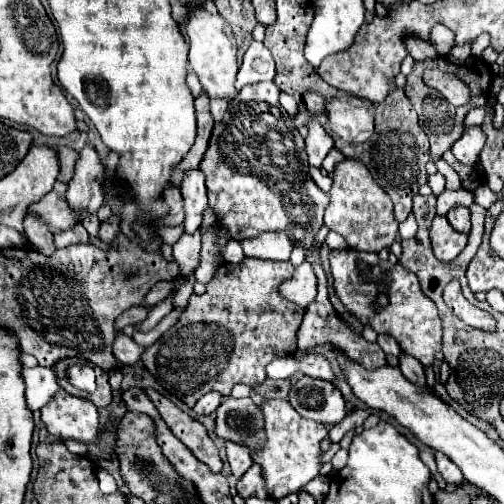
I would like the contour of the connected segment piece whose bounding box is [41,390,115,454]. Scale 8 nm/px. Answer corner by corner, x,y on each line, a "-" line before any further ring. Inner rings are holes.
57,390
57,394
49,400
47,406
41,408
41,420
45,422
47,430
61,440
83,440
83,442
97,442
101,454
113,452
115,444
115,432
109,430
111,420
107,422
107,428
103,434
95,436
101,418
95,412
95,404
83,398
75,398
67,394
65,390
-
55,398
65,398
63,406
55,410

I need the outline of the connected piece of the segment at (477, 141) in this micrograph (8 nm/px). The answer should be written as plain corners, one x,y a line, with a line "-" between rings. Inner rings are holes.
471,126
465,130
465,134
453,144
453,154
459,162
465,162
467,166
475,164
477,158
479,158
479,152
483,150
485,146
485,132
481,130
481,126

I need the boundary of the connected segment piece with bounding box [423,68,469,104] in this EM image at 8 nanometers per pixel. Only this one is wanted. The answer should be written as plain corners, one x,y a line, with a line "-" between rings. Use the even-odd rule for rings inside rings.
435,68
435,70
425,70
423,78
431,88
439,90
451,104
467,104
469,102
469,88
453,74
447,74
447,72
441,72

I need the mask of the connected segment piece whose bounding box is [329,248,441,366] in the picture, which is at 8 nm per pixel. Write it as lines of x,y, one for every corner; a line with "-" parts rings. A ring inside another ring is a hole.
353,248
331,250
329,264
335,294
351,316
363,326
371,326
377,334
393,336
401,350
417,358
423,366
433,364
435,352
441,350
441,320
435,302
421,292
413,272
381,260
377,252
359,252

